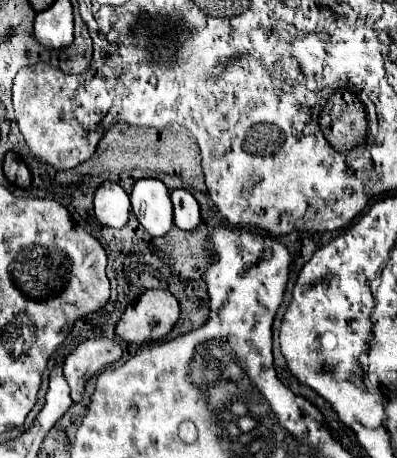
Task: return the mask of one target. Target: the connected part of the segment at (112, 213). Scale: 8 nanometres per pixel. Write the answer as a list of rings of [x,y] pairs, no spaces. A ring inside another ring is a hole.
[[[105,182],[95,192],[95,216],[103,226],[111,228],[123,228],[129,218],[129,196],[127,192],[115,184]]]

